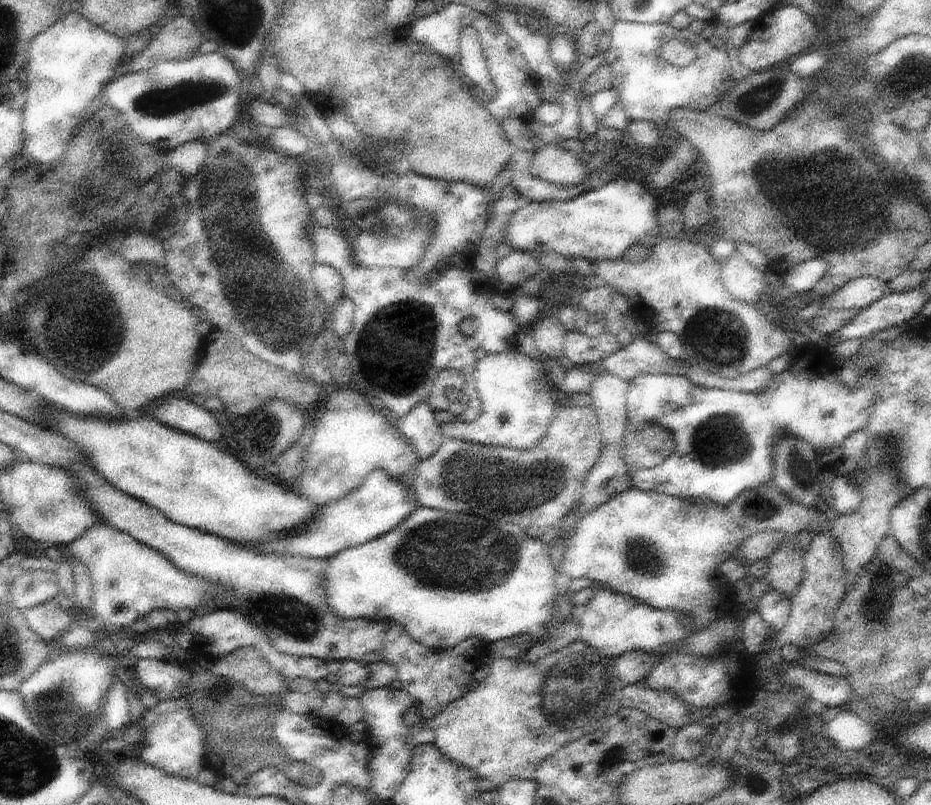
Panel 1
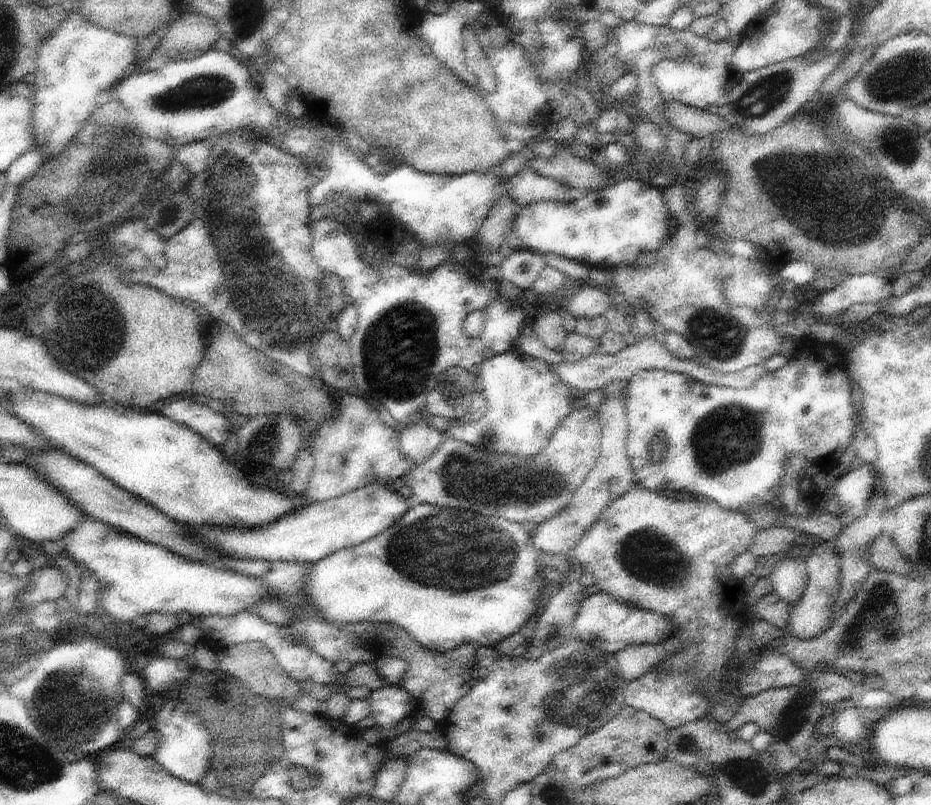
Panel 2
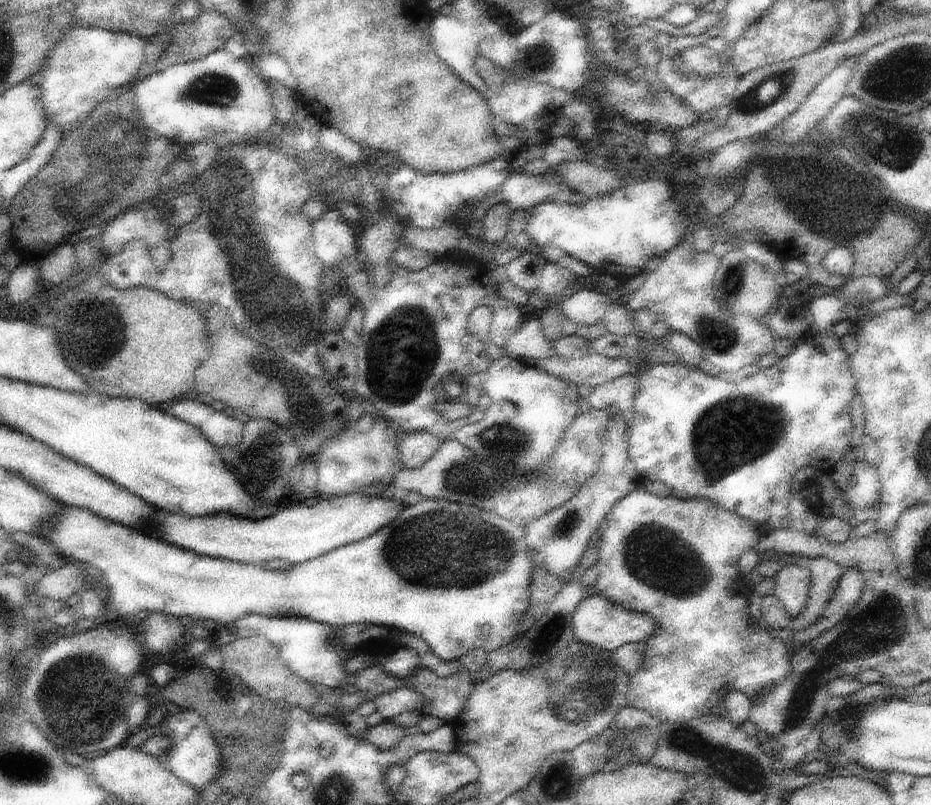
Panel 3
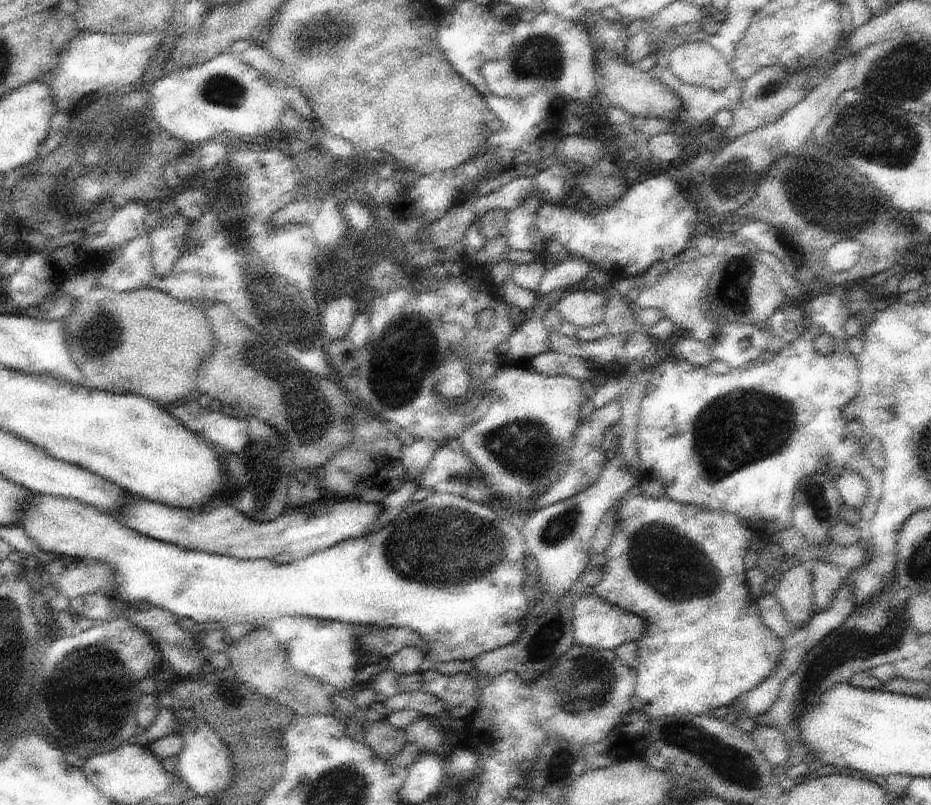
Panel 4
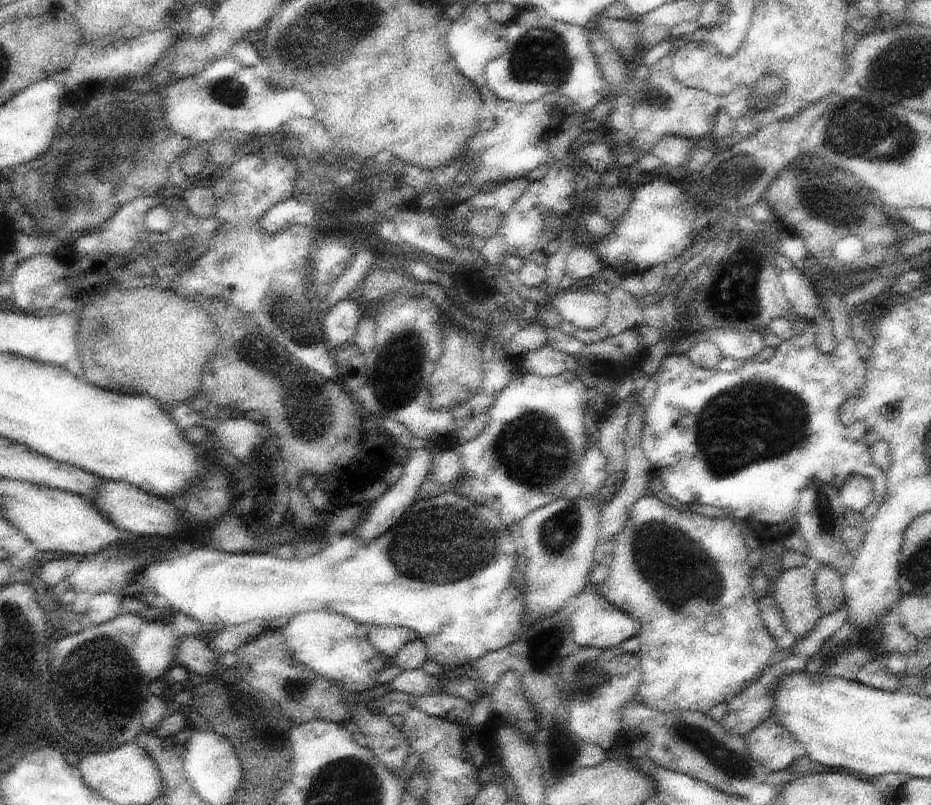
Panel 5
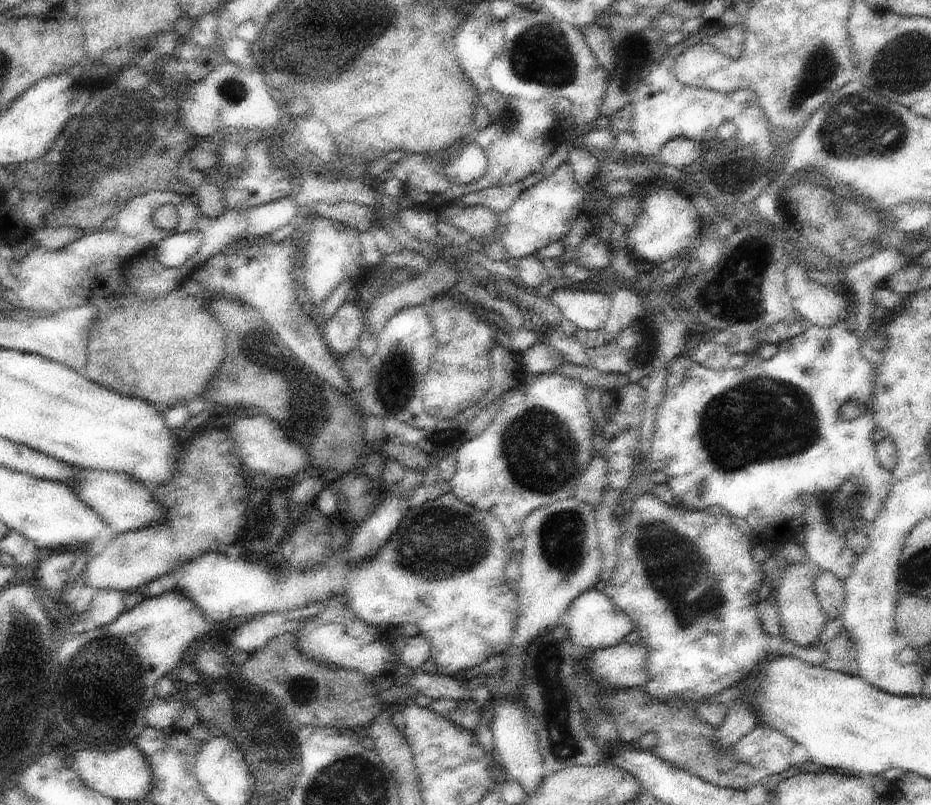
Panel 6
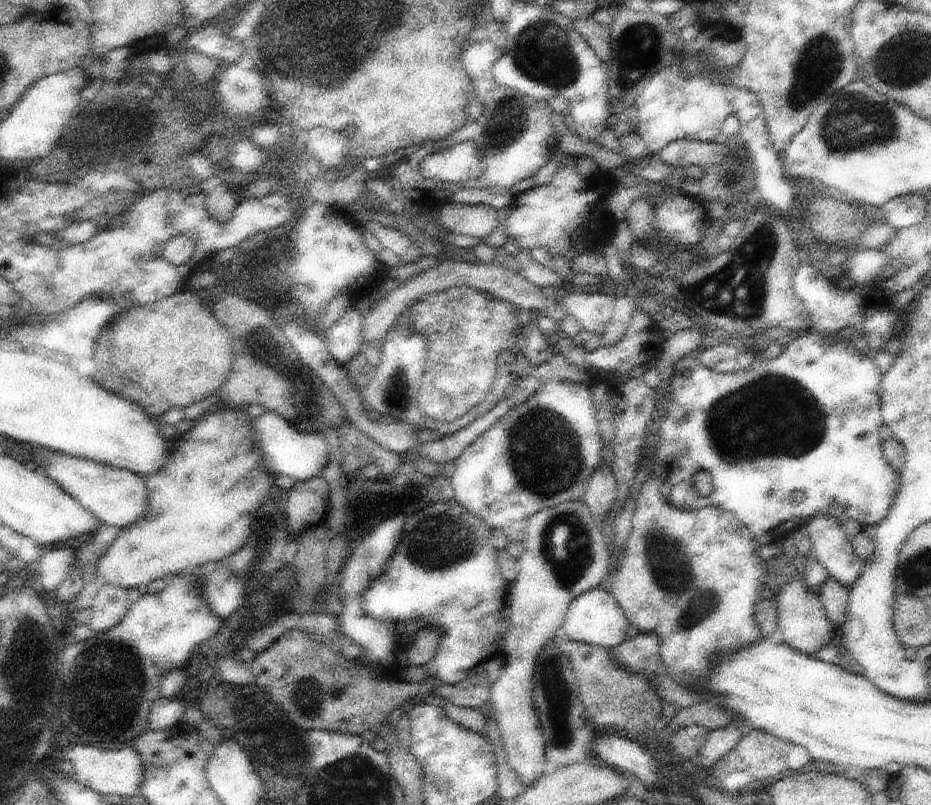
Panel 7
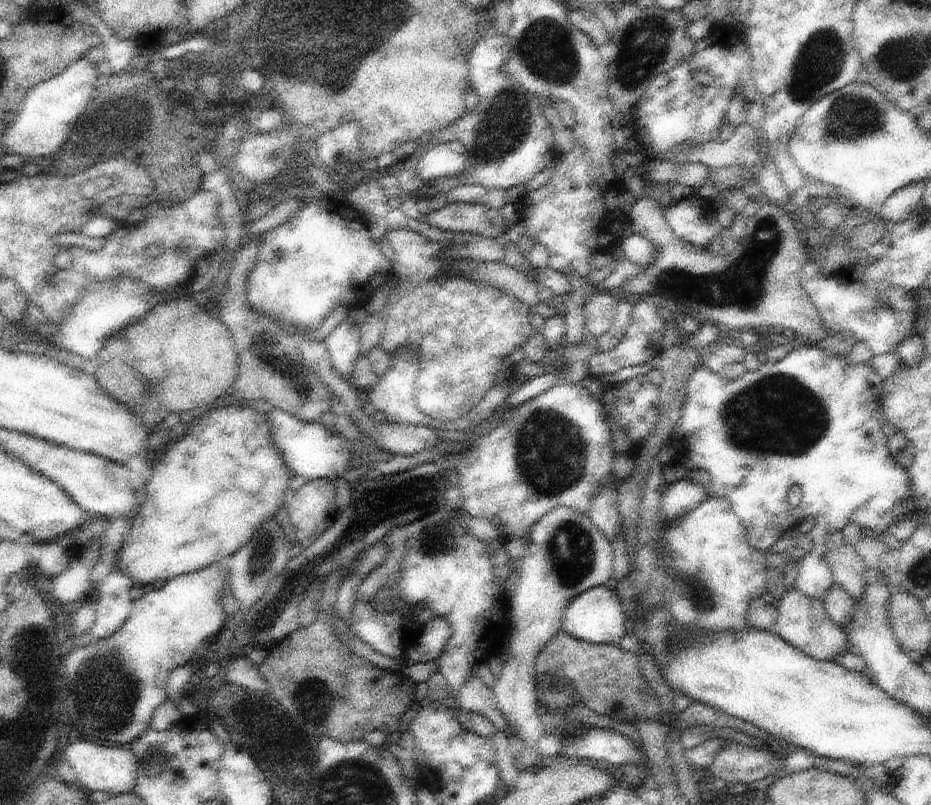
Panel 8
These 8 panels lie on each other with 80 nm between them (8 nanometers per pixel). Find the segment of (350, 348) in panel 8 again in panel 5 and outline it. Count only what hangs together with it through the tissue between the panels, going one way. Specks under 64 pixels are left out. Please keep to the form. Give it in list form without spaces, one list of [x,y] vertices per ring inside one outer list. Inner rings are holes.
[[[354,298],[342,300],[332,310],[328,309],[322,324],[329,347],[332,349],[354,343],[354,336],[362,318],[363,313]]]

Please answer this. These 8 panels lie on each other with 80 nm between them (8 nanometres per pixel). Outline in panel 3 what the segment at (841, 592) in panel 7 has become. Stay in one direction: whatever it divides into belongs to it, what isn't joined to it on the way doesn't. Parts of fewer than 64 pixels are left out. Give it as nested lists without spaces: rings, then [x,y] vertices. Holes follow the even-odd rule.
[[[817,557],[806,562],[811,571],[809,602],[802,615],[791,620],[790,631],[796,633],[812,627],[826,611],[838,589],[842,568],[832,560]]]

